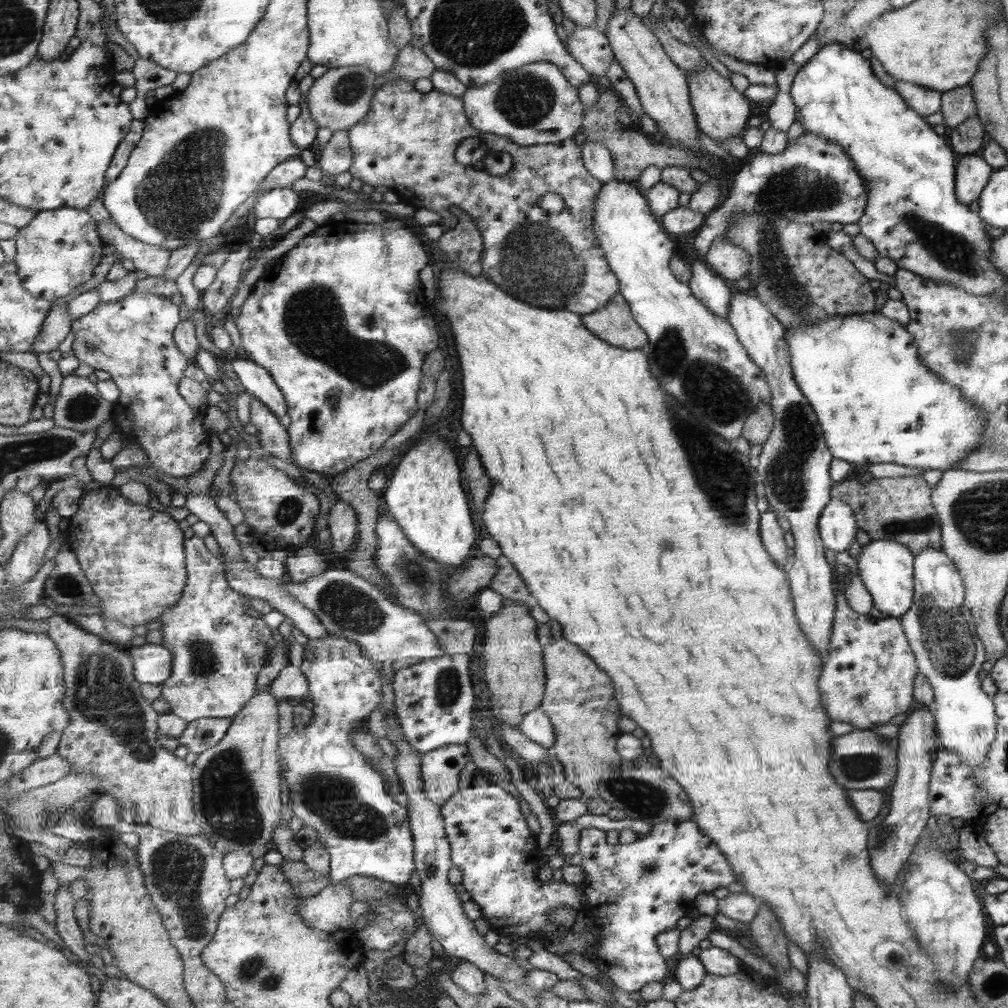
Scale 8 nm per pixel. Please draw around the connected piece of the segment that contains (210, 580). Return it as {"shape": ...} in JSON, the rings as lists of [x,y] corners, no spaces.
{"shape":[[[193,535],[185,542],[188,584],[173,610],[161,618],[162,634],[167,650],[173,653],[172,676],[162,684],[162,698],[172,708],[172,713],[193,722],[208,718],[234,718],[256,695],[259,675],[268,665],[269,640],[273,629],[261,618],[251,618],[249,602],[228,583],[226,565],[205,546],[199,536]]]}

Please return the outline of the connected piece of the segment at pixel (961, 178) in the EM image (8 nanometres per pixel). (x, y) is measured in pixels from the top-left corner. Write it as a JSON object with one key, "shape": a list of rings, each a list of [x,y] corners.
{"shape":[[[963,155],[956,166],[956,198],[968,206],[978,200],[980,190],[985,186],[992,168],[980,157]]]}

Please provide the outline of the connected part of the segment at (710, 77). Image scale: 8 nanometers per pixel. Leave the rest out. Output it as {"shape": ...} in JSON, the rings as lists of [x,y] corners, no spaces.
{"shape":[[[705,68],[686,76],[691,95],[691,105],[697,128],[707,137],[717,141],[731,136],[743,137],[748,132],[746,122],[750,118],[749,100],[737,91],[729,79],[721,77],[713,68]]]}

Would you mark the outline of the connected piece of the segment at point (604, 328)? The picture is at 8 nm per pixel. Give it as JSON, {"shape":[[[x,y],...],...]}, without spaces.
{"shape":[[[619,292],[604,309],[583,316],[585,326],[597,336],[622,349],[642,349],[649,344],[648,334],[632,313],[632,307]]]}

